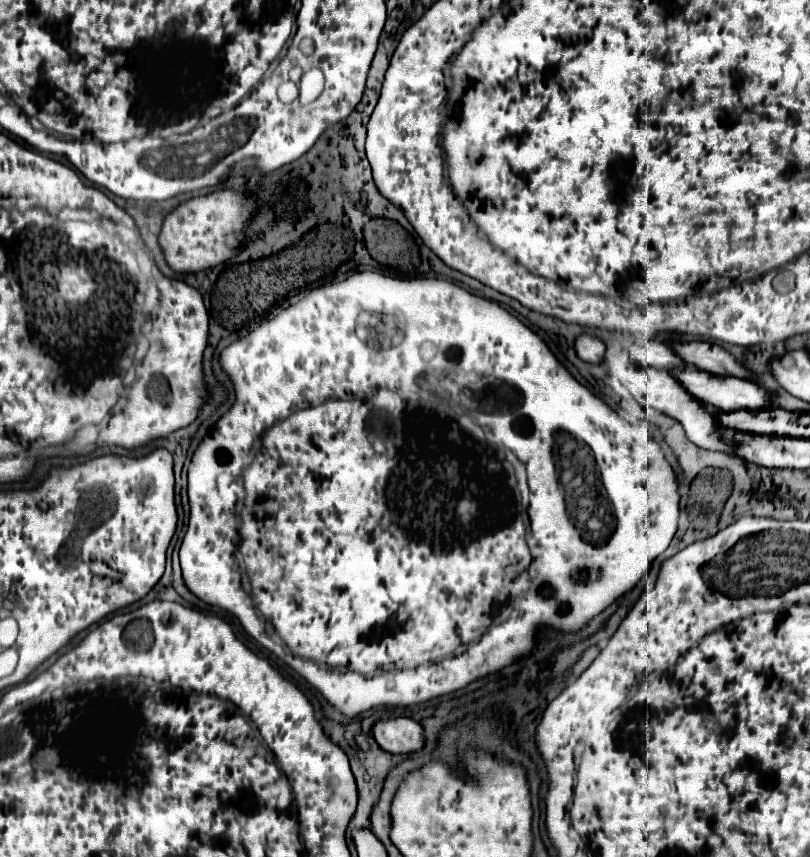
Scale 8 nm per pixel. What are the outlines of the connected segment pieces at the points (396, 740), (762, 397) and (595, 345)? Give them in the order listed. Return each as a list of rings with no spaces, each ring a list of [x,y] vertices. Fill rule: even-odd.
[[[389,718],[373,724],[373,738],[391,754],[407,754],[423,746],[423,728],[413,718]]]
[[[679,366],[675,368],[673,376],[677,378],[677,382],[687,388],[687,392],[691,392],[691,396],[695,396],[697,400],[715,406],[721,412],[733,412],[733,410],[761,410],[769,406],[767,394],[761,386],[757,386],[751,380],[743,380],[743,378],[735,378],[735,376],[717,376],[717,374],[707,374],[705,370],[697,370],[693,366]]]
[[[581,334],[577,336],[575,340],[575,350],[577,350],[577,356],[585,362],[601,362],[603,360],[603,352],[605,352],[605,346],[599,338],[591,336],[591,334]]]

